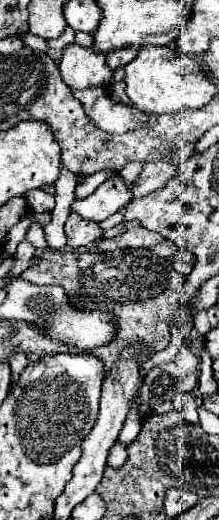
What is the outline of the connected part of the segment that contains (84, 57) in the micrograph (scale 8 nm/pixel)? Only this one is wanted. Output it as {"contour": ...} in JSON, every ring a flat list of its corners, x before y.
{"contour":[[76,43,64,47,60,73,64,83,72,91,88,87,104,87,112,81,112,71,106,65,104,55,92,55,90,47,80,47]]}

